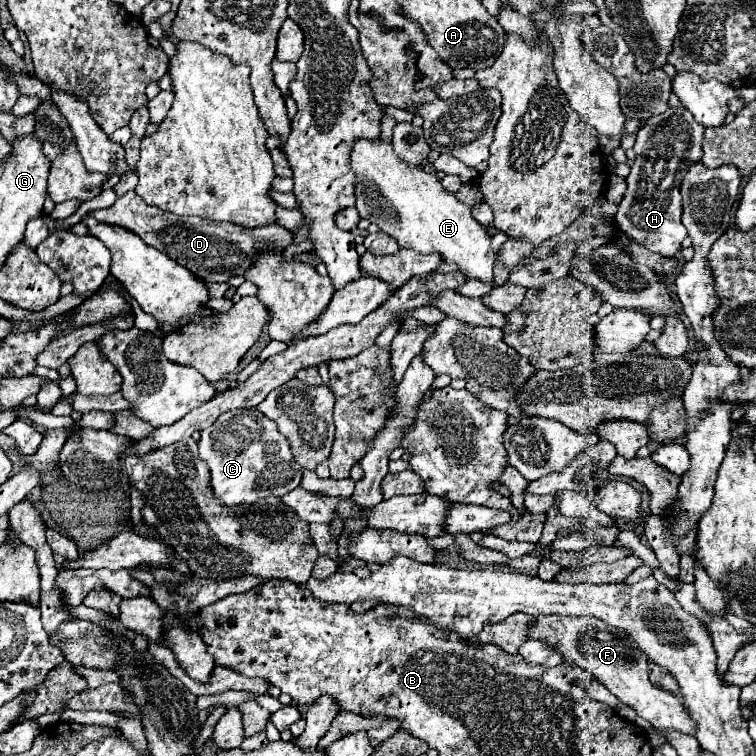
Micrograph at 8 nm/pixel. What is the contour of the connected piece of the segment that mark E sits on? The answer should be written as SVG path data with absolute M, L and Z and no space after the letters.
M356 140L350 154L350 166L354 170L354 194L360 218L376 224L384 234L392 236L400 248L412 248L420 254L438 252L446 264L456 264L468 278L476 278L494 284L494 252L490 248L490 236L472 214L470 206L448 194L436 174L424 172L422 166L412 166L400 160L390 142Z

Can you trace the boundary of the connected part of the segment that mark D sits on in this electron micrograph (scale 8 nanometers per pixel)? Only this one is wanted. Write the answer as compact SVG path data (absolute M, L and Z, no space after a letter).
M128 192L124 198L118 198L114 206L108 210L90 212L100 222L116 224L126 230L136 232L146 244L168 254L176 264L188 268L192 274L208 280L208 282L228 282L232 276L242 276L252 262L256 260L256 250L266 244L276 244L278 248L286 248L292 244L290 230L272 224L260 228L260 238L252 228L242 228L230 222L212 222L198 216L176 216L172 212L164 212L156 206L148 206L134 192Z

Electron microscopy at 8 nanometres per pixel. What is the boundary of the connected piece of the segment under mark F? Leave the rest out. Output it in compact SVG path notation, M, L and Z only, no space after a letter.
M538 616L534 624L528 626L528 638L540 640L550 648L556 648L556 652L562 654L564 664L580 666L586 672L590 672L592 678L596 676L614 696L618 696L624 704L634 708L636 714L646 718L652 726L660 730L678 730L690 736L696 734L696 724L690 720L680 698L662 688L658 696L658 688L648 680L650 662L644 656L644 652L636 646L636 642L628 638L626 632L610 628L596 618Z

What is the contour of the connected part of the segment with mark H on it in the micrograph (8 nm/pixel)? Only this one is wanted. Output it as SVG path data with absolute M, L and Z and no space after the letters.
M684 106L668 108L664 114L652 116L646 122L646 126L636 134L636 160L626 178L628 188L614 218L615 232L626 232L636 240L636 244L646 246L664 258L674 258L680 252L680 244L686 238L686 228L680 222L680 182L688 166L702 158L702 140L704 126L700 126Z

